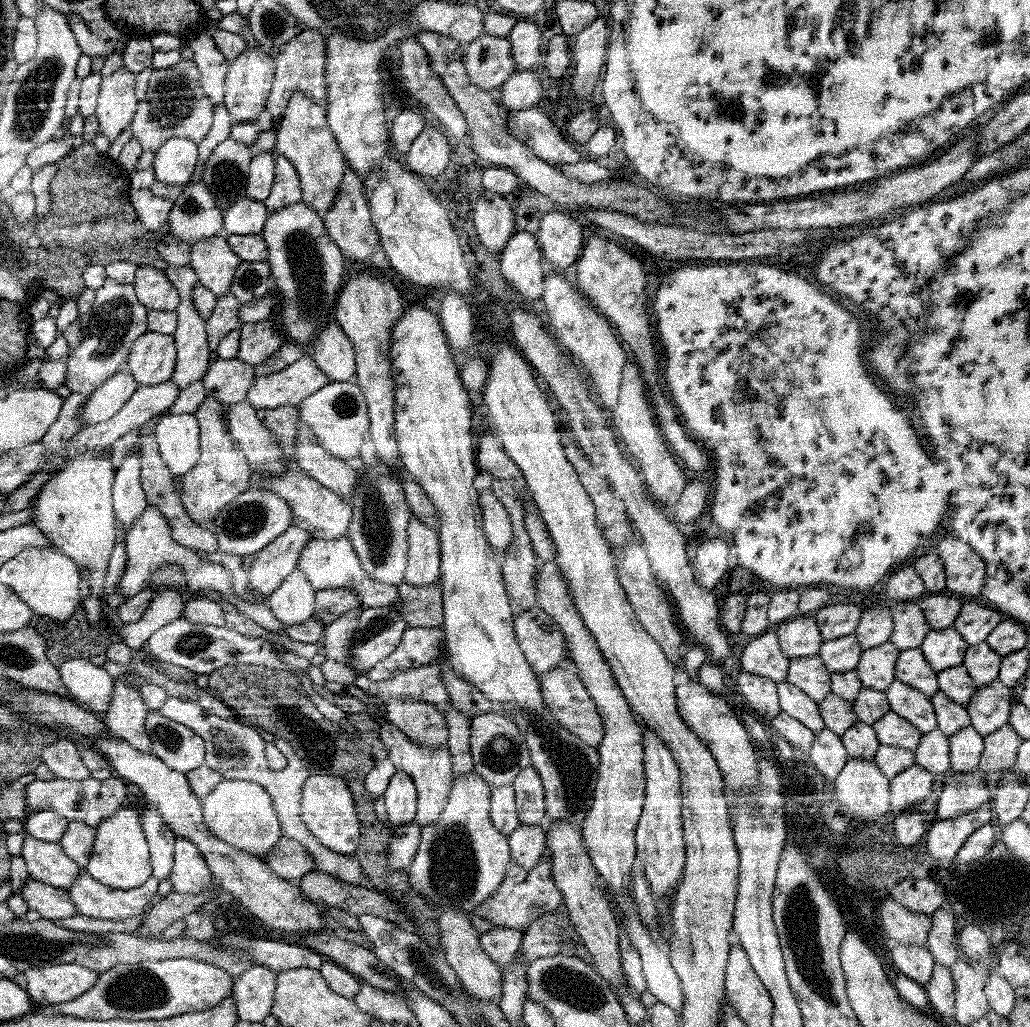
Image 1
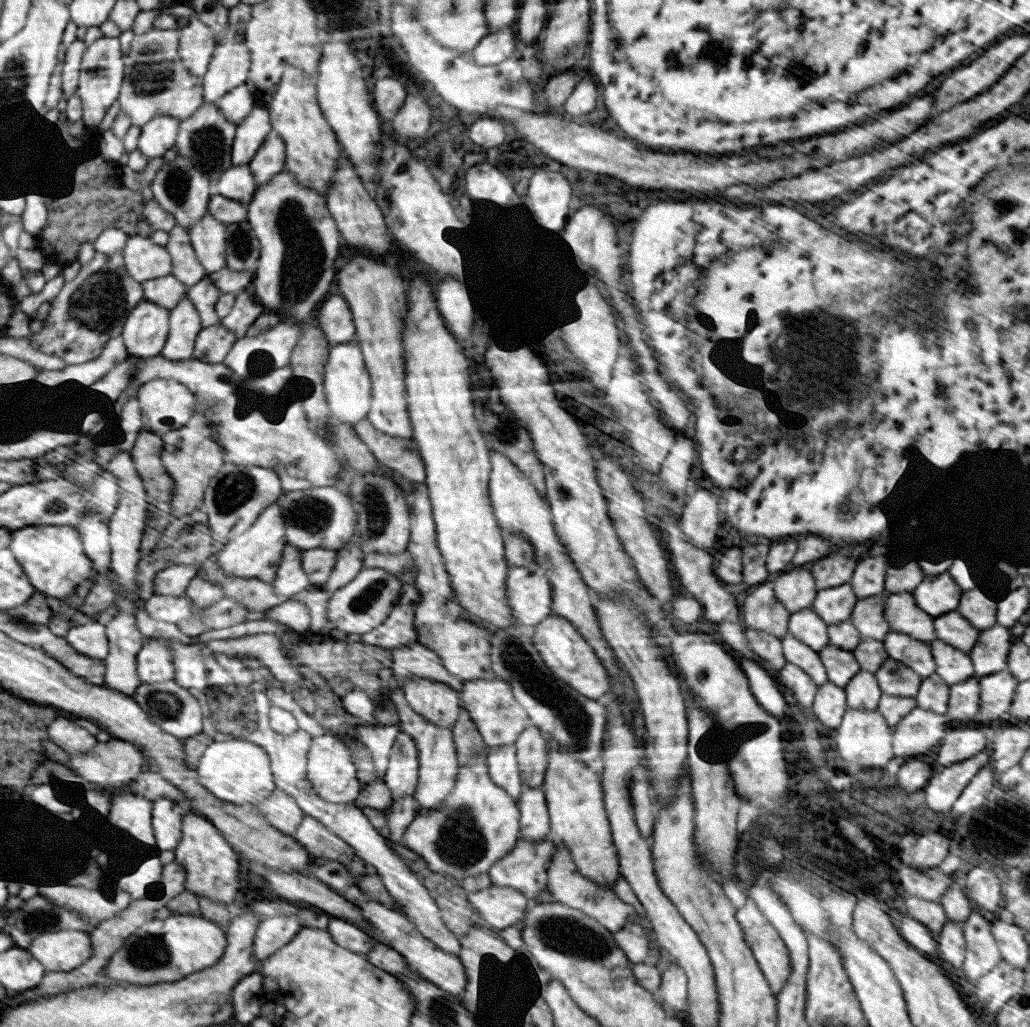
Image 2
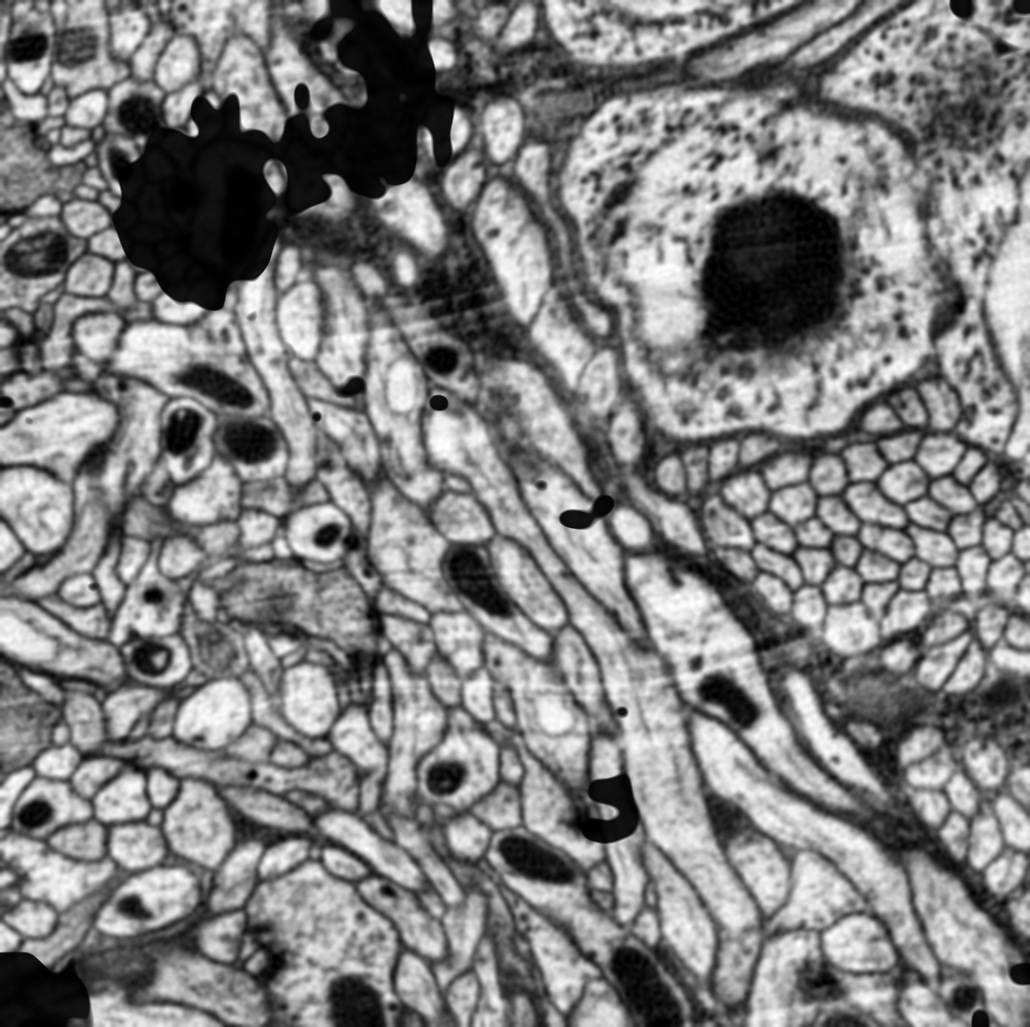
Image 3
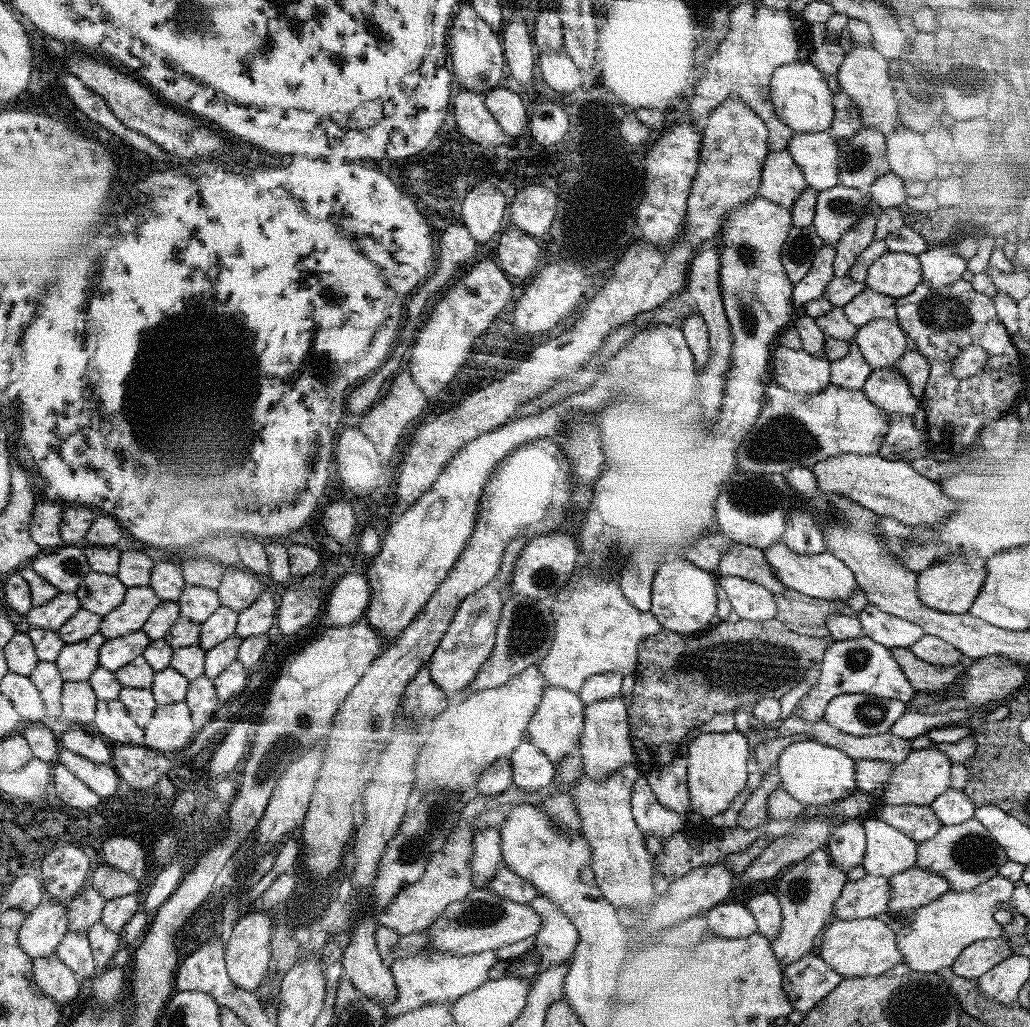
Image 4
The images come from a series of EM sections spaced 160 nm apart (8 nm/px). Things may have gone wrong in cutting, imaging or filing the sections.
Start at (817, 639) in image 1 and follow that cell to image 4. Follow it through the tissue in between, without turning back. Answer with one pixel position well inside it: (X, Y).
(237, 591)

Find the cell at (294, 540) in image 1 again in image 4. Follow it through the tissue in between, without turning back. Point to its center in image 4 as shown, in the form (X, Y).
(824, 577)

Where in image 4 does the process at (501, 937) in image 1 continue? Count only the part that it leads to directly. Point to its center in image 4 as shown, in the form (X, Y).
(555, 940)

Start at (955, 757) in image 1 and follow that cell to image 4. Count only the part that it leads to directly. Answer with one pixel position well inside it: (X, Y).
(78, 700)

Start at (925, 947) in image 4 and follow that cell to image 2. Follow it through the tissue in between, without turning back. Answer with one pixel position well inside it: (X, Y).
(99, 906)

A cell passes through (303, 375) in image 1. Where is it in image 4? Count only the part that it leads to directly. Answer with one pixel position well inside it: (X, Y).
(797, 371)

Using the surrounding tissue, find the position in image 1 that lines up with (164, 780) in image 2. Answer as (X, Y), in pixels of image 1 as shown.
(160, 817)

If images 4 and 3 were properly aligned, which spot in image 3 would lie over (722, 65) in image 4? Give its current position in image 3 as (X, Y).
(255, 16)

